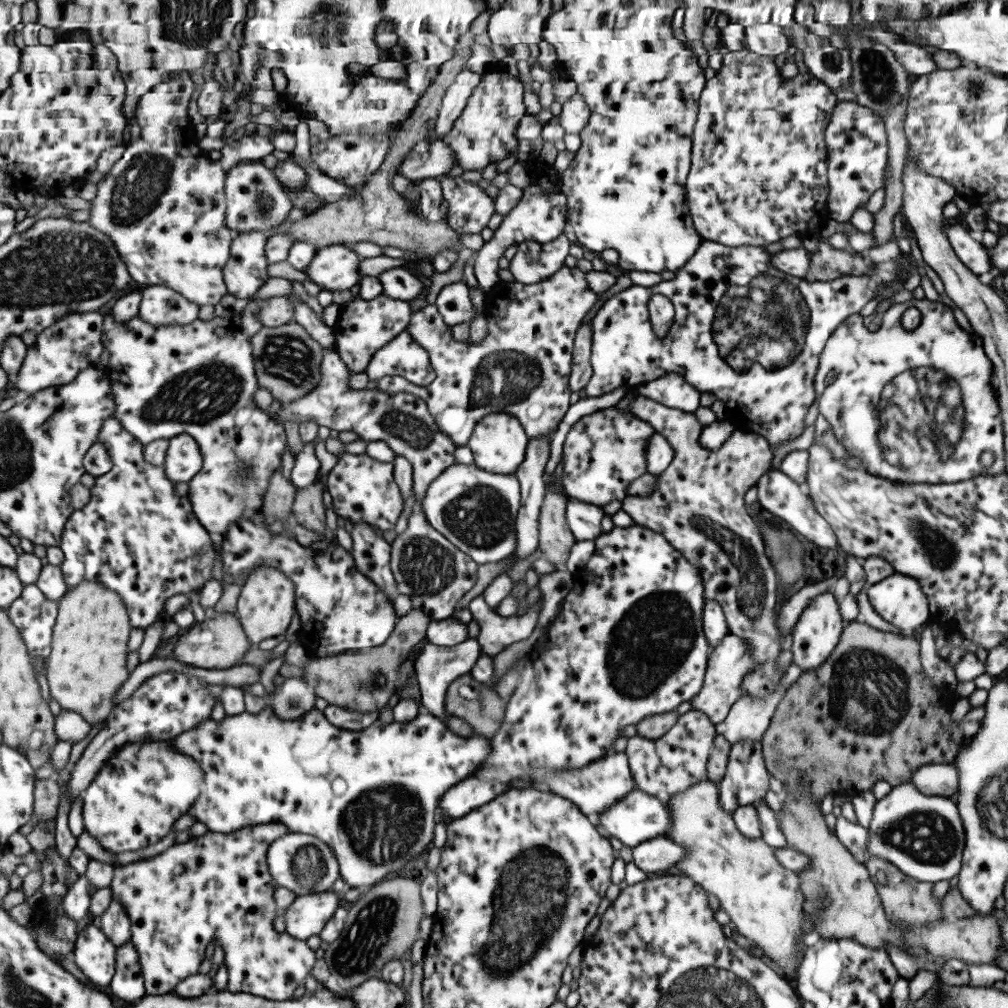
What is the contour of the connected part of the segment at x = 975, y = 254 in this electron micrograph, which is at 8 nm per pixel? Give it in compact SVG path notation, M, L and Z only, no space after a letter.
M961 225L946 227L945 238L949 242L949 248L953 254L974 274L985 274L992 269L988 252L980 244L967 234L967 229Z

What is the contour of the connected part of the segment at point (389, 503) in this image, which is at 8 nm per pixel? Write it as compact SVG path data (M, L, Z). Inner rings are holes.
M343 453L323 478L323 486L331 497L331 507L348 526L364 522L381 531L392 530L401 514L403 500L392 475L391 462L379 462L365 453Z

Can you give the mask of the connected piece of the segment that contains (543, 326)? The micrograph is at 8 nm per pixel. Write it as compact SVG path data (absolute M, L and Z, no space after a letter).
M563 265L541 282L523 284L500 280L484 291L482 310L487 319L487 334L479 342L457 342L451 336L450 326L442 321L434 304L421 307L408 319L406 331L428 354L434 380L428 386L416 386L403 377L385 375L377 380L376 390L382 394L407 392L420 398L436 427L456 446L466 445L472 428L490 412L505 412L514 416L522 426L528 441L554 432L569 404L569 375L572 365L572 346L576 330L586 312L595 304L598 294L589 290L584 273L577 267Z

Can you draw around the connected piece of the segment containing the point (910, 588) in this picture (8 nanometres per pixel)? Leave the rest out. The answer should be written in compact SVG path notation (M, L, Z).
M894 572L887 578L882 578L880 582L866 586L865 594L873 611L883 621L899 630L903 637L916 637L927 624L929 617L927 600L914 578Z

